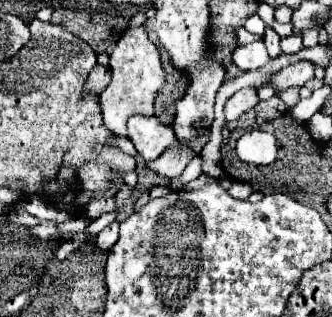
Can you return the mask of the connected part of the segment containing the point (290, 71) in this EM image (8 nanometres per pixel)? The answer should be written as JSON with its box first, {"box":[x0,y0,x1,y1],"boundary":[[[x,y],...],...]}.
{"box":[264,60,314,90],"boundary":[[[302,60],[302,62],[296,62],[296,64],[290,64],[282,70],[278,70],[272,80],[264,86],[272,86],[274,90],[288,90],[288,88],[298,88],[298,86],[304,86],[310,78],[314,78],[314,64],[308,62],[308,60]]]}

